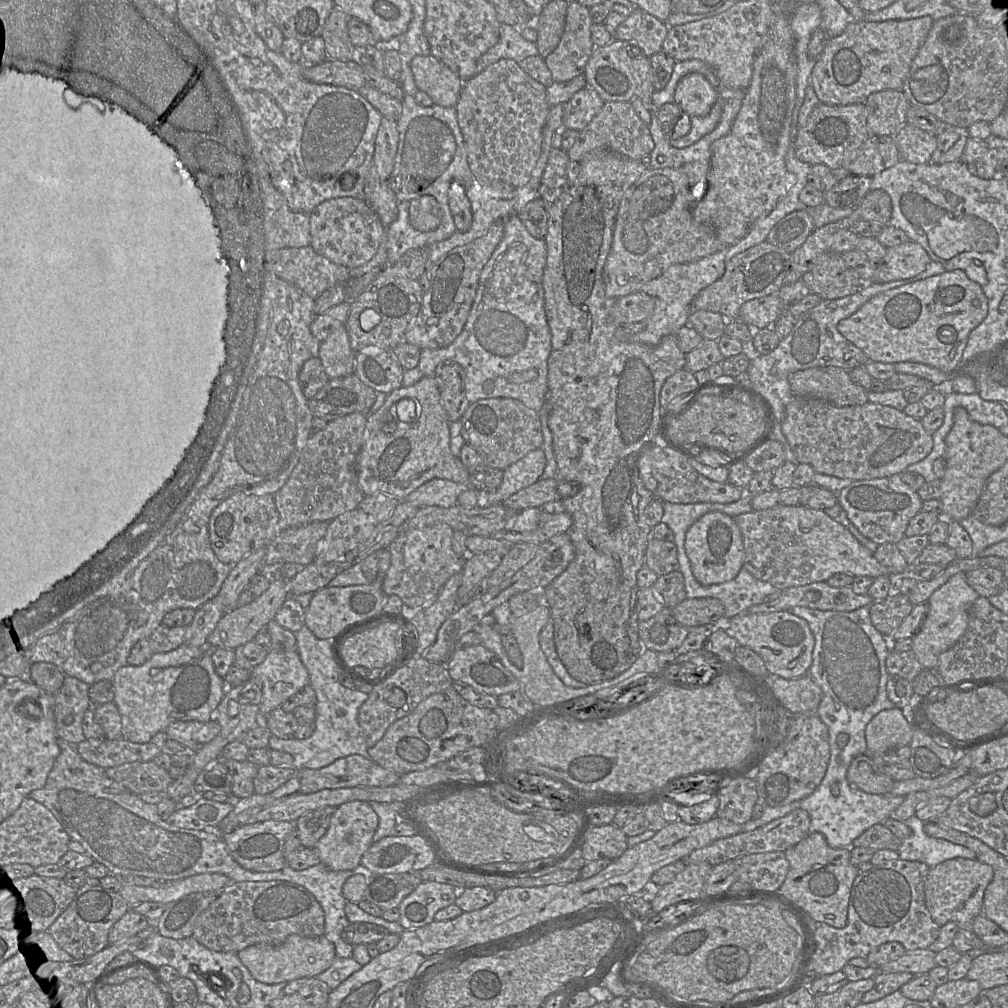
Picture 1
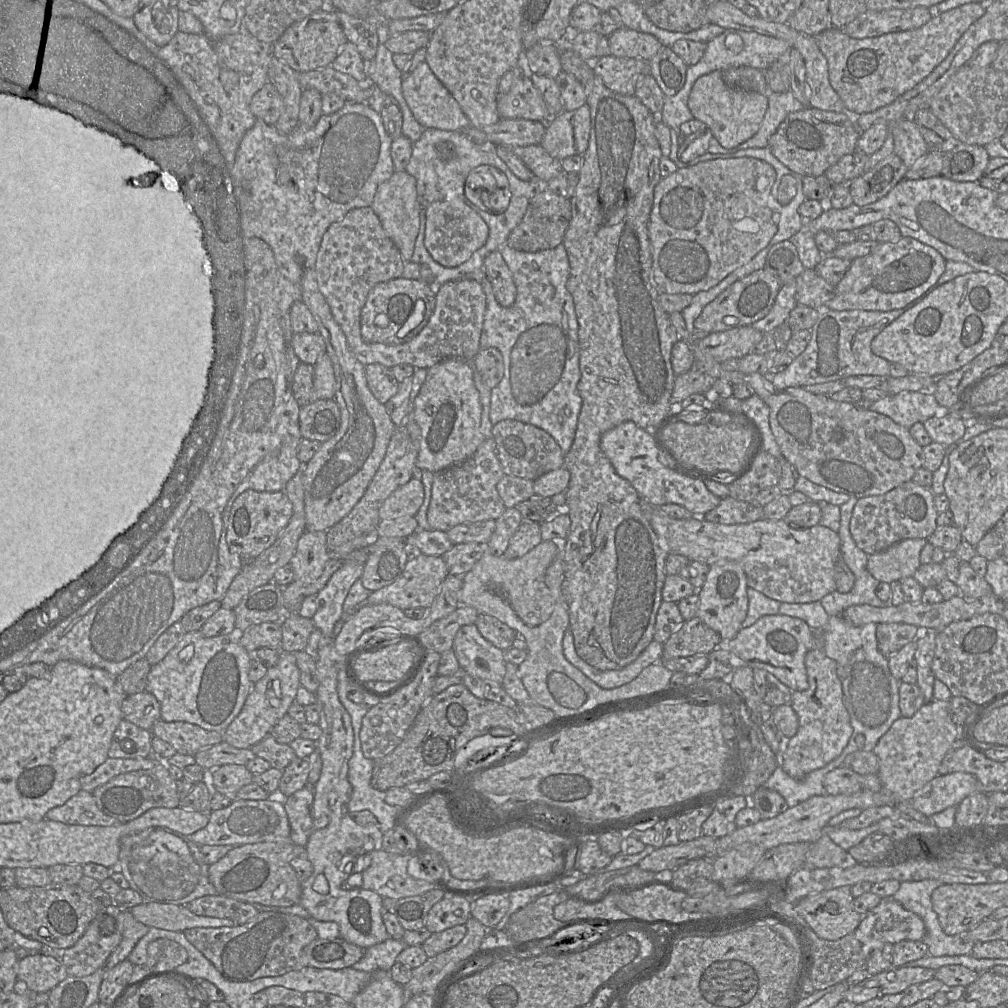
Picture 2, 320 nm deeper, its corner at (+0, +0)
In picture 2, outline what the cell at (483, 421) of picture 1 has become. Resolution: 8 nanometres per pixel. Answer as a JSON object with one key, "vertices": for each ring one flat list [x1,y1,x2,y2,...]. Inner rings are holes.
{"vertices":[[502,420,492,426,492,439,505,475,534,481,541,475,564,467,564,454,555,439,543,429,517,420]]}

